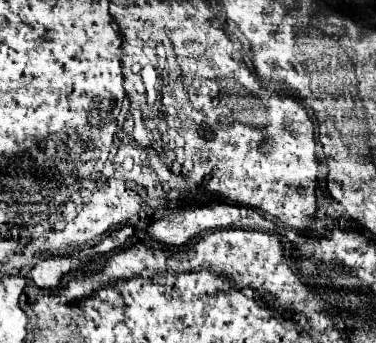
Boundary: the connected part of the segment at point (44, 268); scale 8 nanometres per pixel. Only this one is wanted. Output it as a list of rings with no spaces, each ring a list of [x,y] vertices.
[[[48,258],[38,262],[32,270],[30,276],[34,280],[34,284],[42,290],[52,290],[60,284],[64,274],[70,274],[72,270],[68,270],[68,258]]]

